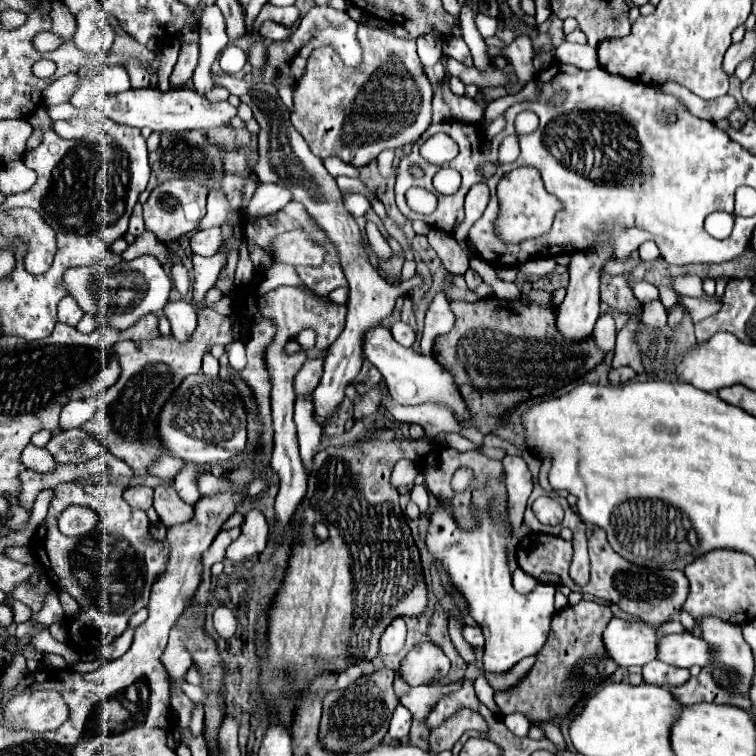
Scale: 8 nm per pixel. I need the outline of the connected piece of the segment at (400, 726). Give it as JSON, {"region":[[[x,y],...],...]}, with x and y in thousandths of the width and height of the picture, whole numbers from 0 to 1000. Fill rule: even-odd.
{"region":[[[526,933],[519,946],[519,954],[516,954],[516,975],[519,978],[540,975],[542,959],[545,959],[545,943],[534,933]]]}

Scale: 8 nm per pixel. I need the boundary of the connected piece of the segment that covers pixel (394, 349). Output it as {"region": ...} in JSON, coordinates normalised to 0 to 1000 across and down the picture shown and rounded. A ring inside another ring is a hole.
{"region":[[[508,430],[489,433],[481,440],[479,464],[481,464],[481,472],[495,485],[500,485],[500,491],[508,496],[515,524],[519,525],[521,533],[526,533],[526,536],[556,536],[556,533],[566,533],[566,530],[587,533],[598,541],[601,552],[608,557],[608,546],[614,549],[614,533],[608,533],[608,520],[603,517],[603,512],[598,512],[598,499],[593,496],[593,491],[587,491],[587,485],[582,485],[574,478],[574,472],[569,472],[569,470],[561,472],[556,467],[548,467],[545,462],[529,459],[529,454],[524,454],[519,448],[516,435],[511,435]]]}

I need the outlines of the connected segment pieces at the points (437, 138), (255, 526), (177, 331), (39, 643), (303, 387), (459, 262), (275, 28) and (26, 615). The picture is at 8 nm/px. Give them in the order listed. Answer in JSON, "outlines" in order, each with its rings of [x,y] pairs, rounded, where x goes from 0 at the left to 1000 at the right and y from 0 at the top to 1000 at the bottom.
{"outlines":[[[[577,176],[571,179],[558,194],[556,194],[556,205],[574,218],[590,218],[595,216],[603,205],[606,205],[606,192],[598,181],[593,181],[590,176]]],[[[333,673],[325,679],[320,692],[320,705],[302,724],[299,737],[304,742],[317,745],[323,739],[331,739],[333,734],[344,734],[344,729],[349,729],[352,724],[352,716],[354,716],[354,689],[347,676]]],[[[222,398],[217,403],[217,417],[228,430],[228,443],[238,451],[251,448],[259,435],[259,409],[249,398]]],[[[56,832],[56,835],[50,835],[45,843],[42,843],[42,848],[40,848],[50,861],[66,861],[66,864],[77,864],[77,866],[82,866],[90,877],[98,877],[98,858],[90,858],[85,851],[77,851],[77,848],[71,848],[69,845],[69,840],[66,840],[66,835],[63,832]]],[[[421,472],[421,475],[413,475],[413,480],[399,483],[394,496],[389,499],[389,517],[394,525],[410,522],[421,512],[423,499],[426,499],[426,480],[429,480],[429,475]]],[[[571,303],[566,308],[566,321],[569,327],[579,335],[579,340],[585,343],[590,358],[601,361],[601,364],[614,364],[619,356],[619,343],[616,335],[611,332],[611,327],[601,319],[598,311],[587,311],[587,306],[577,306]]],[[[349,28],[341,46],[349,52],[357,52],[357,54],[378,54],[386,46],[386,38],[376,36],[370,30],[362,30],[362,28]]],[[[15,792],[15,800],[17,802],[17,806],[22,806],[22,811],[19,811],[19,823],[21,825],[32,824],[41,819],[42,811],[40,806],[28,798],[26,795],[19,795]]]]}

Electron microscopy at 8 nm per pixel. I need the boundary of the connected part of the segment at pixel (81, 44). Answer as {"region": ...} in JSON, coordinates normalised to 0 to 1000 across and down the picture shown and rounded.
{"region":[[[114,9],[103,20],[103,38],[98,46],[98,57],[106,67],[124,75],[148,62],[151,38],[146,36],[143,17],[135,9]]]}

